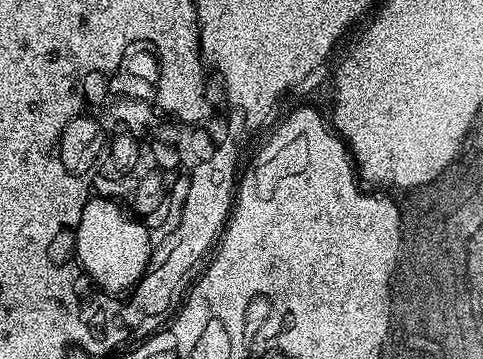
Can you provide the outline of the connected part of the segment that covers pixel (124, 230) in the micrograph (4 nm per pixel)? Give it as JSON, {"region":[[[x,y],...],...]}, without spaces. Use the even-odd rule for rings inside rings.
{"region":[[[92,201],[92,205],[82,211],[84,218],[78,219],[80,257],[84,257],[88,273],[108,289],[124,289],[124,285],[132,285],[132,281],[140,277],[144,261],[148,261],[148,233],[144,233],[136,221],[128,221],[128,217],[124,217],[116,205],[108,205],[108,201]]]}

